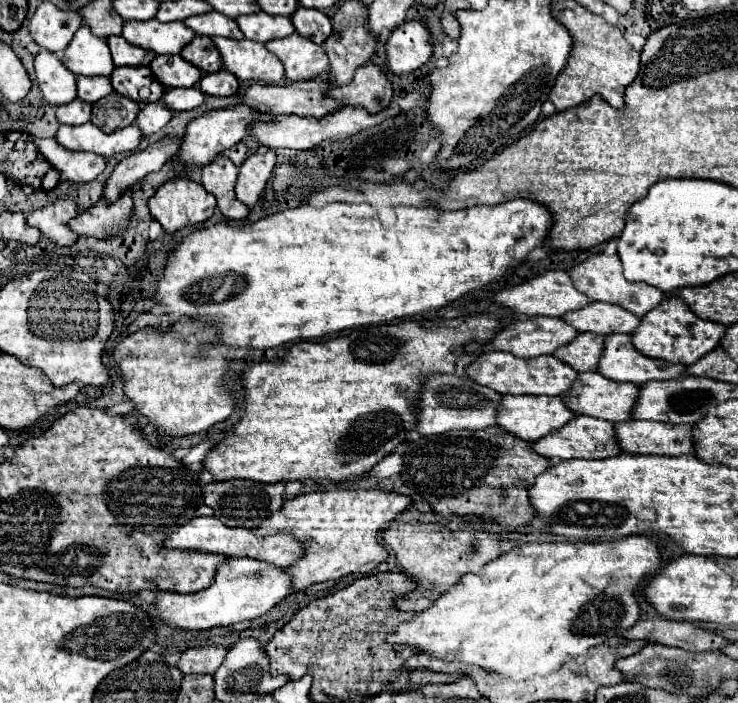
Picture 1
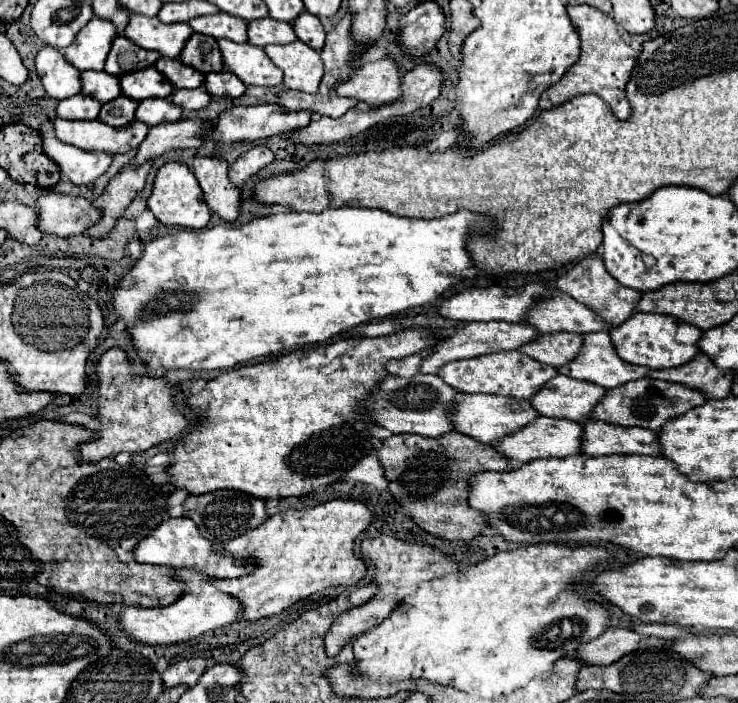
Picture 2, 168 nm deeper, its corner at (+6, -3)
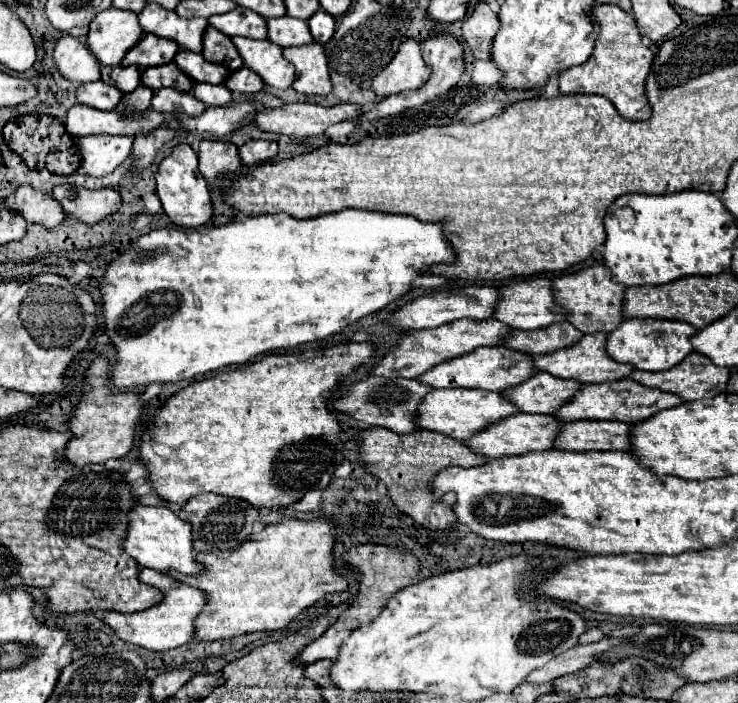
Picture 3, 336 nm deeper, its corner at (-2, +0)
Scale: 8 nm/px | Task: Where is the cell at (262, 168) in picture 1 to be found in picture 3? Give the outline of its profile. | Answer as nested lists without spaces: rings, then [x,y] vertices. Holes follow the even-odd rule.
[[[252,139],[240,147],[240,157],[242,157],[242,163],[246,167],[272,161],[276,157],[276,153],[278,153],[278,143],[274,143],[274,141]]]

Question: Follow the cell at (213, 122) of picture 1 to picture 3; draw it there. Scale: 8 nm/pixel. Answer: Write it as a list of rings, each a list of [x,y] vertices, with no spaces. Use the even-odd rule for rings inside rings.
[[[290,103],[278,109],[264,109],[256,113],[256,125],[264,131],[288,137],[316,137],[324,135],[330,125],[354,121],[360,107],[340,103],[336,107],[322,107],[316,103]]]

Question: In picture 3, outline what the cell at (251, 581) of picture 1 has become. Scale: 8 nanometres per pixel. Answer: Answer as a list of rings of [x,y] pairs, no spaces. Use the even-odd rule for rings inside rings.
[[[139,565],[138,579],[144,581],[150,587],[156,587],[158,591],[162,591],[162,601],[152,605],[150,609],[138,611],[138,613],[106,613],[102,617],[102,623],[108,625],[122,641],[132,643],[136,647],[144,647],[148,651],[168,651],[168,649],[176,649],[184,643],[188,643],[194,637],[194,619],[198,617],[198,613],[202,611],[206,597],[200,589],[188,587],[184,583],[178,583],[176,579],[168,577],[166,573],[160,571],[152,571]]]

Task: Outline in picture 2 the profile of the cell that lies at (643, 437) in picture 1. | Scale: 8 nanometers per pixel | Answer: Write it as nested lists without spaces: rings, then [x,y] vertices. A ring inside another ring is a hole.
[[[590,420],[584,424],[582,452],[586,456],[608,454],[646,454],[662,456],[658,432],[640,426],[618,426],[602,420]]]

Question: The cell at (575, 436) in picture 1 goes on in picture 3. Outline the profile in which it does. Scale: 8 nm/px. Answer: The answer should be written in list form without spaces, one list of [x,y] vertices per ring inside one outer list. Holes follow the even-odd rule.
[[[520,413],[516,415],[516,419],[504,419],[504,423],[496,423],[496,427],[488,427],[488,431],[480,431],[476,439],[464,439],[464,443],[466,447],[470,447],[470,451],[476,451],[478,455],[484,455],[488,459],[500,459],[500,457],[524,455],[530,451],[552,449],[558,431],[560,431],[560,421],[554,419],[552,415]]]

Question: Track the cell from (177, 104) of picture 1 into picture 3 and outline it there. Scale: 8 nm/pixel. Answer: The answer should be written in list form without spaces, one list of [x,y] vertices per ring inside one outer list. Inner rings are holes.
[[[194,83],[192,93],[206,105],[230,105],[232,103],[232,91],[228,91],[228,87],[224,87],[224,83],[220,85],[210,85],[210,83]]]

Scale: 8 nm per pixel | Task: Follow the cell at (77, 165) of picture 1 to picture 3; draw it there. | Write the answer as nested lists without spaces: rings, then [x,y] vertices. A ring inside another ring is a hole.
[[[88,135],[76,139],[82,169],[90,177],[112,173],[132,151],[132,135]]]

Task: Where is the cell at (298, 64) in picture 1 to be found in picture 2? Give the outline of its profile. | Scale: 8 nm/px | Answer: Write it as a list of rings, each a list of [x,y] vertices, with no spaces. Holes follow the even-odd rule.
[[[300,40],[290,44],[270,44],[264,48],[268,58],[284,72],[284,86],[314,94],[322,80],[320,54]]]

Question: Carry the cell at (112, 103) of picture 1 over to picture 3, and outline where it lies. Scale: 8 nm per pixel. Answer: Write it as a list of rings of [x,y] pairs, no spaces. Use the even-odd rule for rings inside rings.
[[[140,85],[140,87],[136,87],[132,93],[126,93],[126,95],[120,99],[116,111],[126,113],[126,115],[142,113],[142,111],[150,109],[150,99],[152,99],[152,95],[154,95],[154,91],[152,91],[150,87]]]

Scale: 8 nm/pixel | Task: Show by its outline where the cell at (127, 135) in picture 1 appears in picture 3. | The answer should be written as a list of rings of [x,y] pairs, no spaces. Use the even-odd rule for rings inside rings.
[[[76,103],[68,111],[66,131],[74,137],[84,135],[138,135],[152,131],[164,123],[164,115],[158,111],[144,111],[142,115],[120,115],[118,111],[96,111],[94,107]]]

